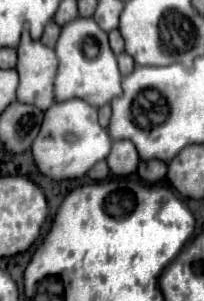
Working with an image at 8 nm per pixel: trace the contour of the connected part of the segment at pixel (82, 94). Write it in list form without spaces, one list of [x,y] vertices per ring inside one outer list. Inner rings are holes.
[[[78,17],[72,23],[66,23],[56,43],[56,57],[60,63],[54,81],[56,101],[68,101],[78,97],[92,107],[102,107],[108,105],[114,97],[122,95],[122,77],[116,65],[116,55],[108,45],[108,35],[96,25],[94,19]]]

